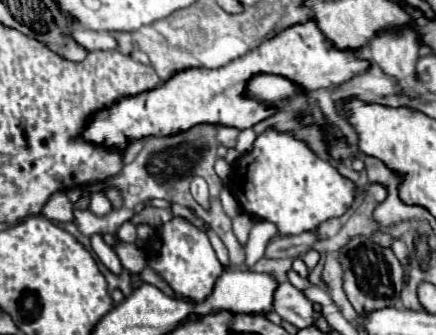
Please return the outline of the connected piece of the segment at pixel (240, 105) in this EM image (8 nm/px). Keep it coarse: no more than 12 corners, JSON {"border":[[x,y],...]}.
{"border":[[316,20],[218,70],[190,68],[94,114],[82,136],[126,148],[202,122],[244,130],[276,112],[254,74],[304,92],[364,74]]}

